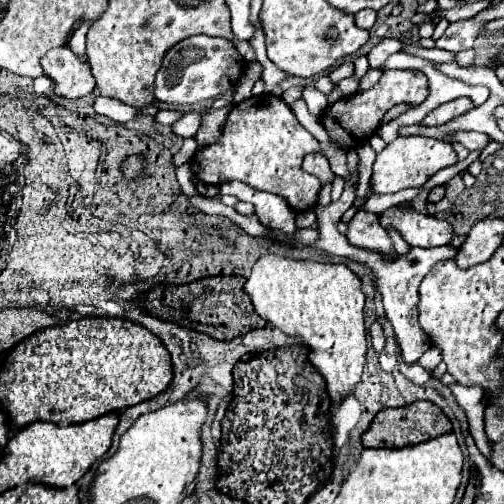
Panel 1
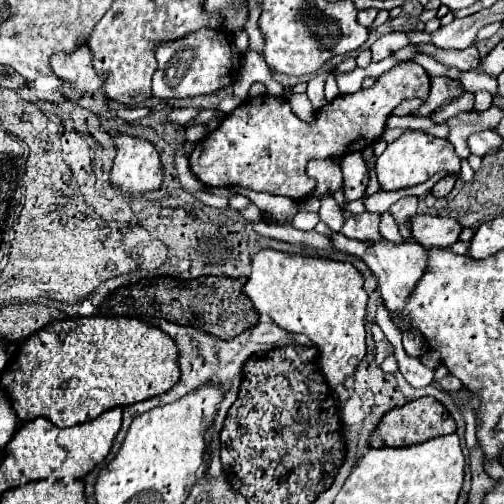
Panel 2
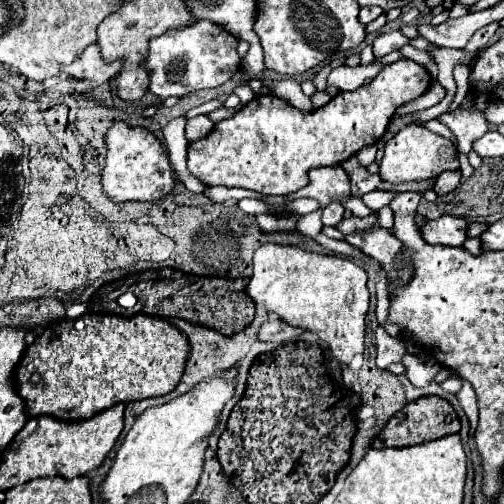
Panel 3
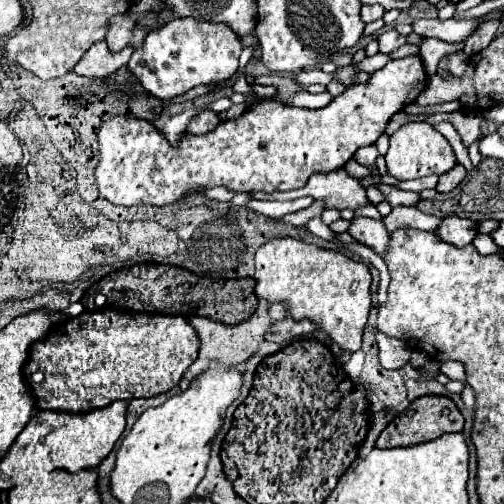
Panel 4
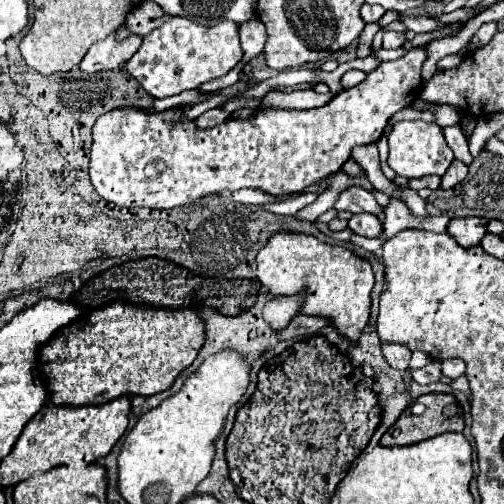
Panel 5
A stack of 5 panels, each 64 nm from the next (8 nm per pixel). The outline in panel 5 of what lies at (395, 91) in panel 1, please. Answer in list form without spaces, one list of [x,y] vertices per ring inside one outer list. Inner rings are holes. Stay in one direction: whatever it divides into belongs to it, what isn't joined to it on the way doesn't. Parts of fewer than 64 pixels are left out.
[[[420,46],[420,48],[412,48],[408,50],[402,58],[398,60],[390,60],[390,62],[382,62],[376,70],[368,72],[366,80],[356,84],[354,88],[348,88],[348,90],[342,90],[340,94],[336,94],[326,106],[320,106],[320,108],[312,108],[310,110],[285,110],[285,109],[271,109],[260,108],[256,113],[256,116],[250,120],[228,120],[226,124],[222,126],[216,126],[216,128],[198,128],[196,126],[196,120],[184,120],[184,108],[170,108],[170,110],[164,110],[164,112],[150,112],[150,110],[142,110],[142,108],[116,108],[112,112],[106,112],[102,114],[94,128],[92,128],[92,152],[90,152],[90,180],[96,188],[96,192],[116,204],[116,206],[126,206],[126,208],[134,208],[134,206],[148,206],[148,208],[176,208],[176,206],[184,206],[184,204],[194,204],[196,200],[208,196],[208,194],[220,194],[224,190],[228,192],[236,192],[240,188],[260,188],[260,190],[266,190],[270,194],[290,194],[290,192],[302,192],[308,184],[312,184],[312,180],[322,180],[324,176],[332,176],[336,174],[342,164],[350,158],[350,150],[352,146],[358,146],[358,144],[374,144],[378,142],[378,138],[382,136],[386,124],[388,124],[388,118],[410,106],[422,92],[422,80],[420,80],[420,68],[424,64],[424,60],[428,58],[428,52],[426,52],[426,46]]]

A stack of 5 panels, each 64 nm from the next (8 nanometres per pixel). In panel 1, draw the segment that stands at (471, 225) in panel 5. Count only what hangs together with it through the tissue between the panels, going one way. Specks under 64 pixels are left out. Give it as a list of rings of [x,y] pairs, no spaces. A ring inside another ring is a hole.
[[[394,206],[380,216],[380,224],[396,228],[410,246],[420,248],[444,246],[454,238],[454,228],[450,222],[430,214],[420,214],[412,208]]]

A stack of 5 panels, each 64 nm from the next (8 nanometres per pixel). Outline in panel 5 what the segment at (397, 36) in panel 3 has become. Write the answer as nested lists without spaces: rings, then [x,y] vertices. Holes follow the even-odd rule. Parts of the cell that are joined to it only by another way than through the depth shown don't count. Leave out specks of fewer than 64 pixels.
[[[384,32],[384,44],[382,44],[382,48],[386,48],[386,50],[390,50],[390,48],[400,48],[402,44],[406,42],[406,38],[404,38],[404,34],[402,32]]]

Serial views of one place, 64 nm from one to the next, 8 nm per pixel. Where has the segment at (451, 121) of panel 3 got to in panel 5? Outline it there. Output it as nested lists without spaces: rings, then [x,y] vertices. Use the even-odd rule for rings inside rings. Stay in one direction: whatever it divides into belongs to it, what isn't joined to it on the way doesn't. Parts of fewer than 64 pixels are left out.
[[[406,107],[397,113],[395,113],[392,118],[389,120],[389,124],[393,125],[398,121],[403,120],[432,120],[434,122],[434,116],[432,116],[432,113],[430,111],[418,111],[415,109],[412,109],[411,107]]]

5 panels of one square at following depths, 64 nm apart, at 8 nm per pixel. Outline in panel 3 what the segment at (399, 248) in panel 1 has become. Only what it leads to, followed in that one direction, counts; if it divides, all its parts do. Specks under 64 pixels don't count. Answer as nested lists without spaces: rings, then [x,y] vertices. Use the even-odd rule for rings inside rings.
[[[384,206],[378,210],[378,224],[384,226],[386,230],[392,232],[392,224],[394,224],[394,212],[390,210],[390,206]]]

